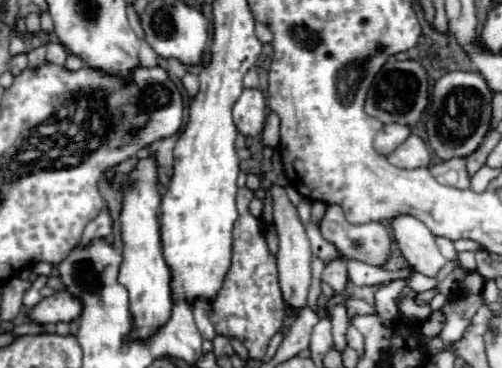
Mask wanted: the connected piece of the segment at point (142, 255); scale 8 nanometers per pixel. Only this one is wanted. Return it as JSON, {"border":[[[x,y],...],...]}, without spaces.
{"border":[[[154,157],[140,159],[138,167],[132,171],[134,191],[128,191],[122,201],[122,241],[124,241],[124,261],[120,267],[118,281],[130,293],[130,311],[136,323],[136,335],[148,337],[158,327],[162,327],[170,319],[172,311],[172,291],[170,291],[170,269],[164,263],[158,235],[158,211],[160,211],[160,195],[158,195],[158,175]]]}

